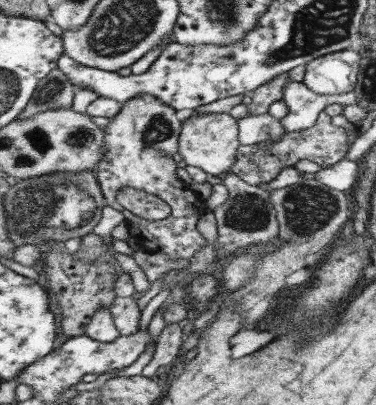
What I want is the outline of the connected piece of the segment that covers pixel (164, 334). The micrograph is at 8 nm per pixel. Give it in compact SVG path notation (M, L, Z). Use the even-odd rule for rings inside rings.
M177 322L166 324L156 339L155 349L146 367L142 370L142 376L158 376L157 370L161 366L168 367L170 362L175 360L181 347L182 328Z

